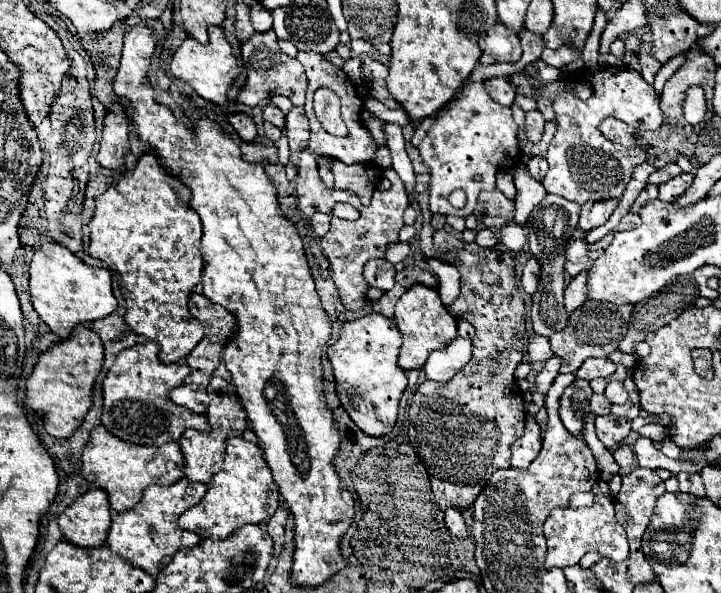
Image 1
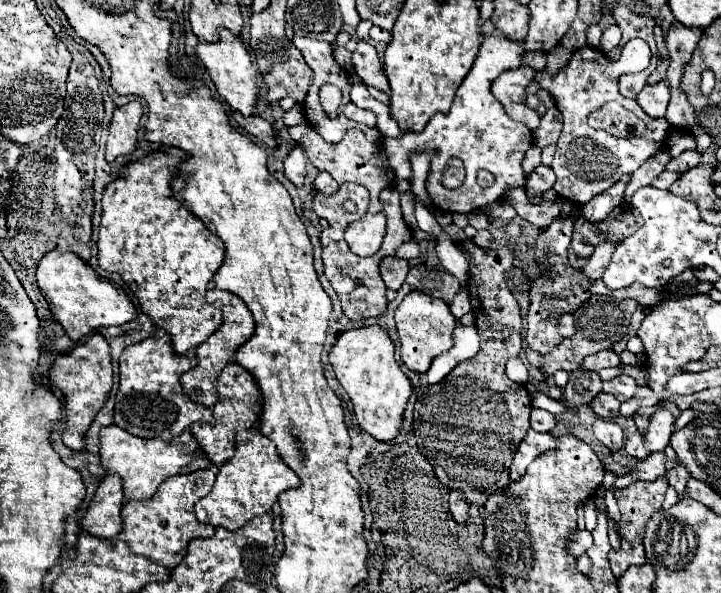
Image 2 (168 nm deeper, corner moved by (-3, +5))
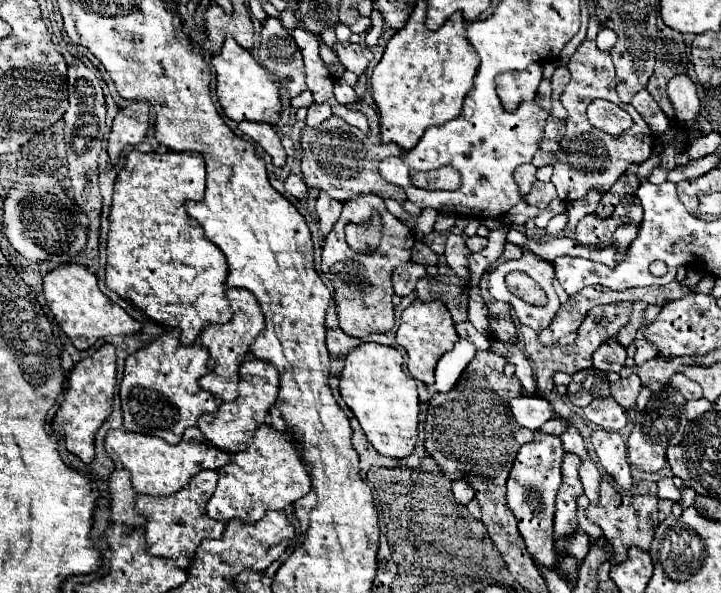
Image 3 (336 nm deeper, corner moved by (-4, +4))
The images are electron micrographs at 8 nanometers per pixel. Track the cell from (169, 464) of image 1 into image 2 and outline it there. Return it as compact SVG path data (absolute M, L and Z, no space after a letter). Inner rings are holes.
M108 425L100 429L100 459L106 471L120 473L120 477L124 479L124 495L128 499L150 499L164 479L212 467L210 459L190 431L184 431L172 441L164 441L134 437L118 425Z

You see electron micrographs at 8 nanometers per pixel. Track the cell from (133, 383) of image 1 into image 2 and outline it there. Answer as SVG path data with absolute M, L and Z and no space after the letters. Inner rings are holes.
M170 335L148 337L126 347L120 355L120 387L116 395L114 423L136 437L160 437L166 441L178 437L196 421L214 423L210 407L194 403L180 383L180 375L196 365L196 355L178 355L174 351Z

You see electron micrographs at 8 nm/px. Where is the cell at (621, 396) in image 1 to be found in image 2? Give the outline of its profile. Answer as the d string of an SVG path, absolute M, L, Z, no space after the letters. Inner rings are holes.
M620 375L616 379L610 379L610 381L604 381L604 391L614 395L620 403L628 401L634 397L636 393L636 381L632 377L626 377L626 375Z

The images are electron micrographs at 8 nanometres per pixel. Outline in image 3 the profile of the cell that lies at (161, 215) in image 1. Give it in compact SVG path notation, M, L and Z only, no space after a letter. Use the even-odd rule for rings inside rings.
M133 150L127 156L127 162L125 162L123 170L117 176L115 194L113 194L113 206L111 206L111 212L109 212L109 226L111 228L109 228L109 234L107 234L107 280L105 280L107 288L115 290L127 302L133 302L151 320L155 320L159 324L165 324L165 326L171 326L171 328L179 328L181 330L181 340L183 340L185 346L191 346L207 324L225 324L233 316L231 306L225 302L225 278L227 278L227 260L225 260L225 254L221 254L219 248L213 246L205 238L205 230L183 208L185 200L201 200L203 192L205 192L205 162L203 162L203 156L199 152L171 152L169 150L165 154L157 154L157 152L141 154L141 152Z

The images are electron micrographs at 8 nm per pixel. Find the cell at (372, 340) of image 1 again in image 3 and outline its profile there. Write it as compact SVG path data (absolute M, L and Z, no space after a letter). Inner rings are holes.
M367 342L349 350L339 376L339 392L357 416L373 448L389 458L405 458L413 452L419 424L417 384L403 372L403 356L397 348Z

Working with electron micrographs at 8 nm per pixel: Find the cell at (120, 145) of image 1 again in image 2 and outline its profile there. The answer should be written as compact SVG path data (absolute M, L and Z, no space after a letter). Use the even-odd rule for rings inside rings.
M132 101L124 107L114 109L114 117L110 123L108 143L106 143L106 161L114 161L120 155L128 155L136 149L136 135L138 125L142 119L142 105L140 101Z

